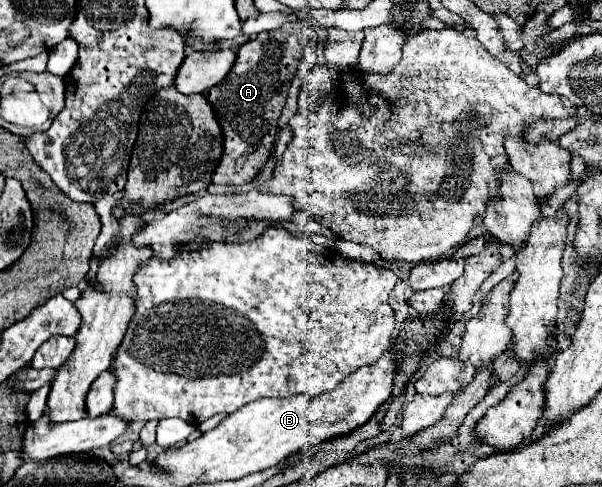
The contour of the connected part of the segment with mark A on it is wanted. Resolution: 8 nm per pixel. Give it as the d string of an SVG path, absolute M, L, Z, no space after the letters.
M286 22L284 26L268 32L260 32L250 42L242 44L236 52L236 62L228 76L206 90L204 96L216 110L216 120L220 122L224 134L224 154L214 170L214 184L244 184L250 182L258 168L266 164L270 156L278 116L284 108L288 86L296 74L300 60L304 56L304 24Z

